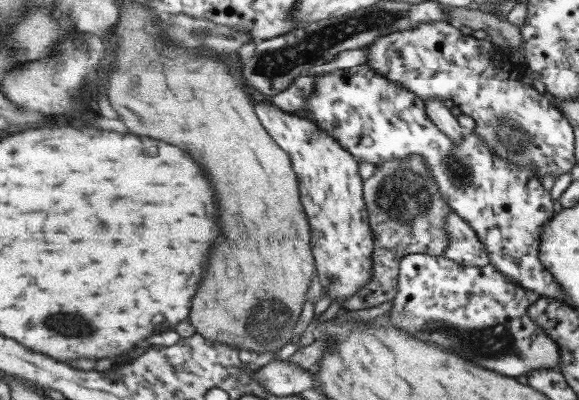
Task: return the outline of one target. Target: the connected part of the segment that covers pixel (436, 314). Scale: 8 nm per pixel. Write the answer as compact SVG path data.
M414 253L402 259L399 280L400 291L390 311L372 320L376 328L394 326L422 342L436 344L442 350L450 350L452 354L458 354L460 358L470 360L476 366L484 366L486 370L494 370L508 378L515 379L520 374L526 375L540 368L558 370L560 364L558 343L544 334L542 327L534 323L526 313L526 308L539 299L538 294L510 283L495 266L469 267L454 262L443 254L437 257L431 254Z

